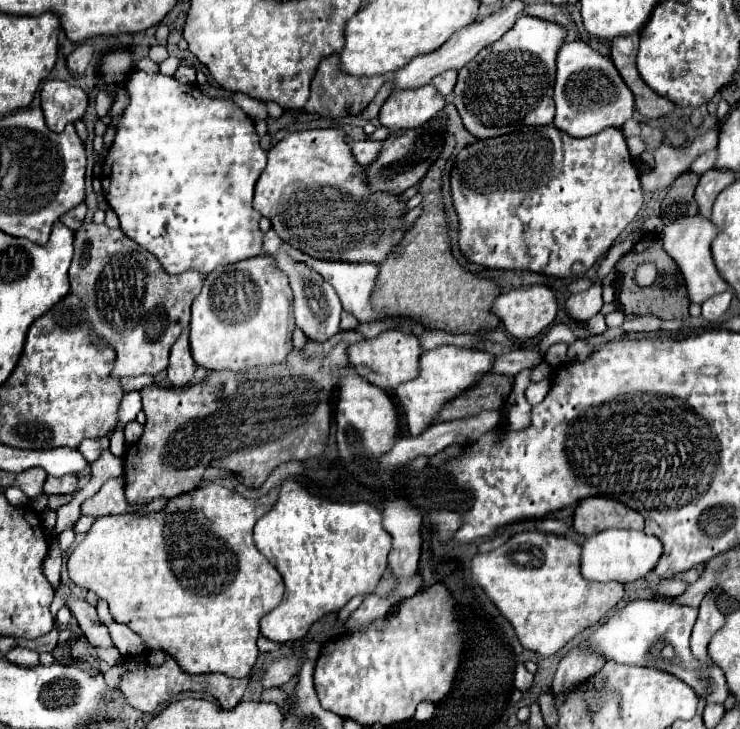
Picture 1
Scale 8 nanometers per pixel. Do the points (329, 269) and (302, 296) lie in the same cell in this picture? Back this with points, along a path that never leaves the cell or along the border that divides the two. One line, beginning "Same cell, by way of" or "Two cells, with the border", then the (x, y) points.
Two cells, with the border (285, 246), (286, 250), (297, 261), (305, 262), (315, 271), (318, 271), (323, 276), (323, 279), (333, 286), (339, 299)

